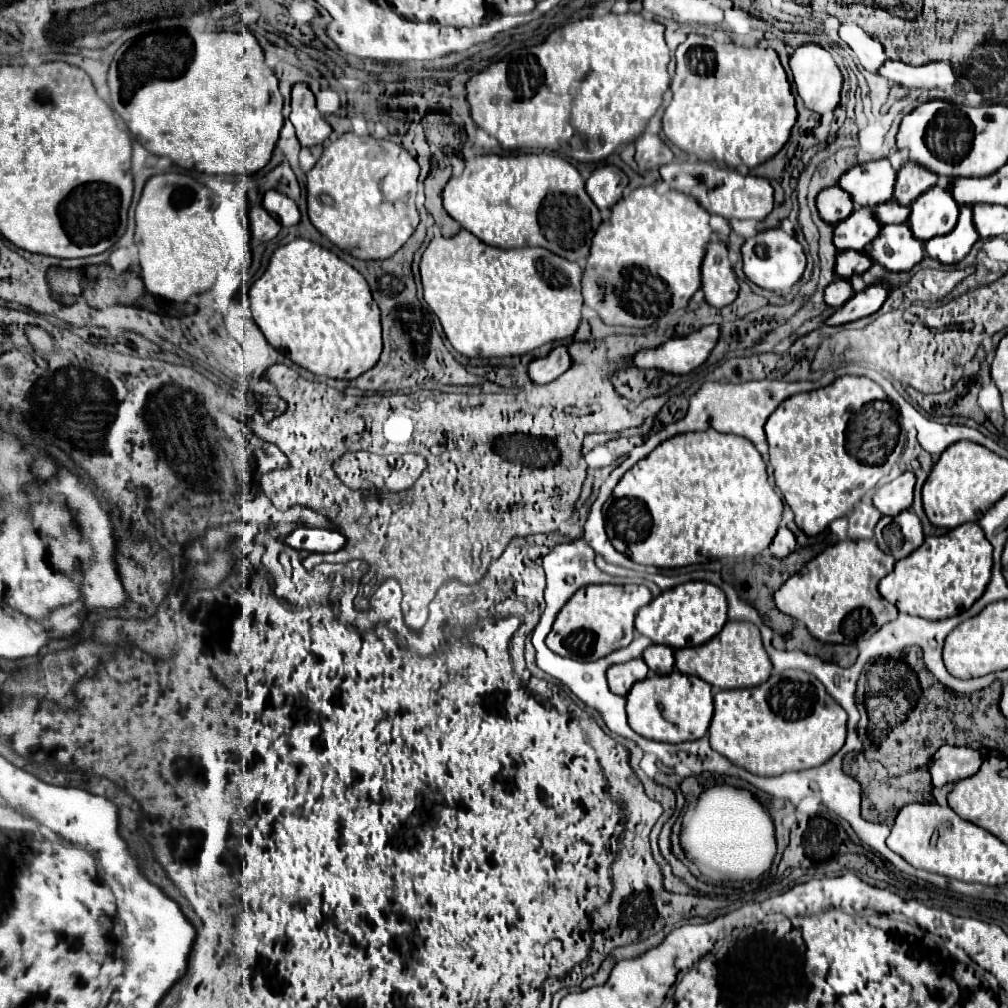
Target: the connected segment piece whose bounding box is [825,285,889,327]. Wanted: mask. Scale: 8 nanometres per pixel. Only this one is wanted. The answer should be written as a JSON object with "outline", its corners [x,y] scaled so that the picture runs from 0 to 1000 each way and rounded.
{"outline":[[[864,283],[864,285],[856,287],[854,291],[844,295],[840,301],[836,301],[830,307],[830,311],[826,311],[818,318],[818,322],[830,324],[830,322],[838,322],[842,318],[850,318],[850,316],[870,311],[872,305],[876,303],[876,299],[880,297],[880,291],[882,291],[882,287],[878,283]]]}

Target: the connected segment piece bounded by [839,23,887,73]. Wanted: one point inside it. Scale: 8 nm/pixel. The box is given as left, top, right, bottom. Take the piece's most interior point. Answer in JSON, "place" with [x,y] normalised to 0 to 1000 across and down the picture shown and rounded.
{"place":[863,53]}

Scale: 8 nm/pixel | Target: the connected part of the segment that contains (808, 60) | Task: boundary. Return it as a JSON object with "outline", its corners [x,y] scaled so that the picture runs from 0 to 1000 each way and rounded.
{"outline":[[[801,43],[801,45],[795,45],[787,51],[783,64],[785,64],[785,70],[787,70],[791,92],[797,98],[799,106],[805,108],[805,110],[811,110],[814,114],[816,122],[824,120],[824,112],[832,102],[832,92],[834,92],[834,82],[836,82],[834,70],[828,64],[824,53],[818,51],[816,47],[809,45],[809,43]]]}

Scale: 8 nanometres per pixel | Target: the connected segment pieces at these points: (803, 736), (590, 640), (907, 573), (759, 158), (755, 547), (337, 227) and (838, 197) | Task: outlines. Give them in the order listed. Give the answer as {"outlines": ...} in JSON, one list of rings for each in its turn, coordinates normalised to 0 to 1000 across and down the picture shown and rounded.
{"outlines":[[[[781,664],[767,668],[751,682],[713,686],[707,691],[707,699],[705,741],[749,769],[767,771],[814,759],[838,737],[840,707],[824,693],[813,674],[801,666]]],[[[582,580],[576,582],[555,606],[543,642],[559,652],[572,656],[590,656],[610,644],[624,640],[630,632],[628,614],[636,602],[646,596],[646,586],[640,580]]],[[[955,519],[947,525],[943,525],[938,531],[920,533],[918,539],[906,547],[906,551],[892,555],[888,559],[888,564],[872,576],[872,588],[886,598],[892,608],[902,608],[918,614],[938,614],[955,608],[961,604],[977,586],[981,572],[983,572],[983,539],[975,531],[975,525],[969,519]]],[[[684,35],[680,43],[672,47],[670,57],[672,72],[666,80],[668,98],[658,112],[658,132],[668,144],[672,144],[676,150],[689,154],[691,158],[701,158],[705,162],[725,168],[731,168],[735,164],[747,168],[777,148],[783,138],[785,126],[789,124],[791,108],[779,68],[773,66],[765,70],[765,66],[775,64],[767,49],[739,49],[729,47],[727,43],[709,43],[707,39],[697,35]]],[[[707,426],[676,430],[652,441],[648,449],[614,475],[598,501],[600,525],[608,543],[622,549],[630,559],[650,563],[678,563],[715,553],[751,551],[767,537],[775,509],[775,493],[761,477],[759,459],[749,441],[739,434],[717,432]]],[[[340,132],[336,138],[320,146],[318,158],[309,170],[305,170],[305,207],[307,217],[314,229],[326,235],[336,247],[358,247],[358,257],[384,257],[390,253],[412,229],[416,213],[412,207],[414,193],[414,160],[396,144],[386,138],[374,138],[370,134],[356,136],[352,132]]],[[[830,184],[813,189],[809,201],[814,217],[824,223],[838,219],[846,211],[846,201],[842,193],[838,193],[838,189],[834,189]]]]}

